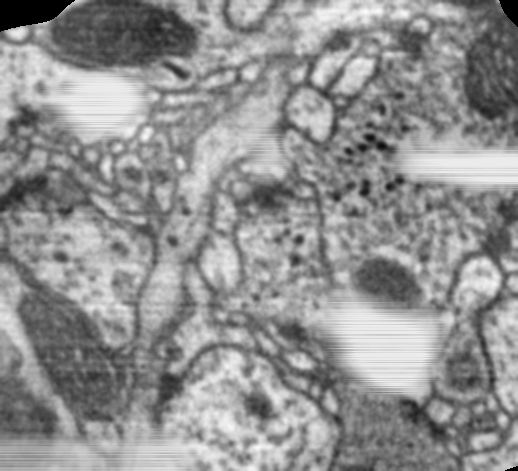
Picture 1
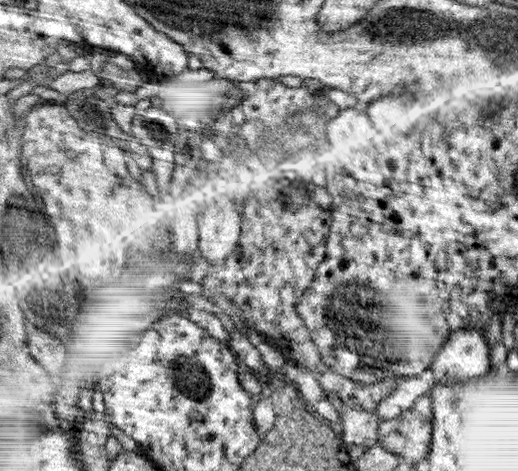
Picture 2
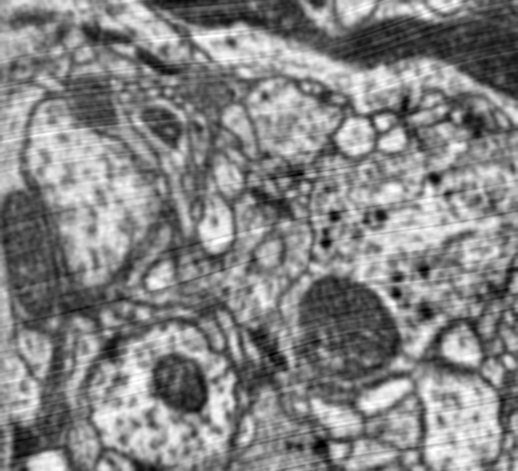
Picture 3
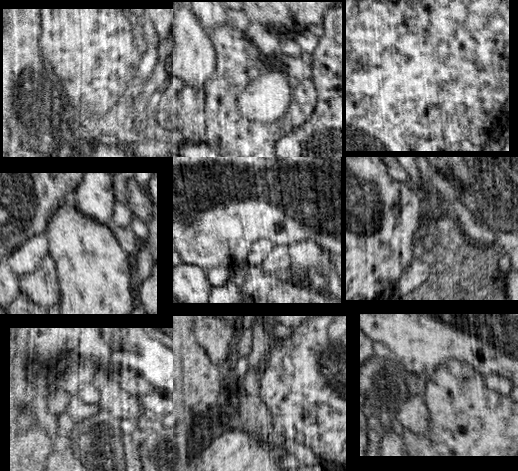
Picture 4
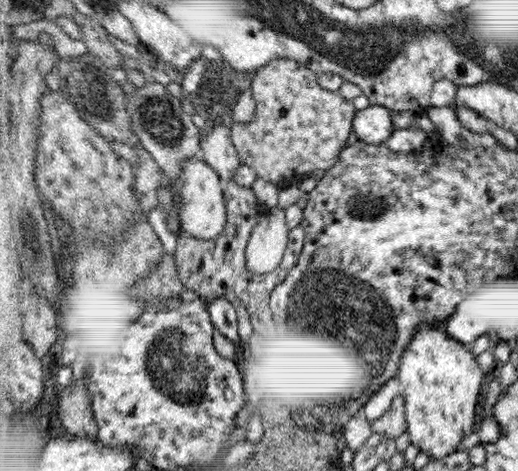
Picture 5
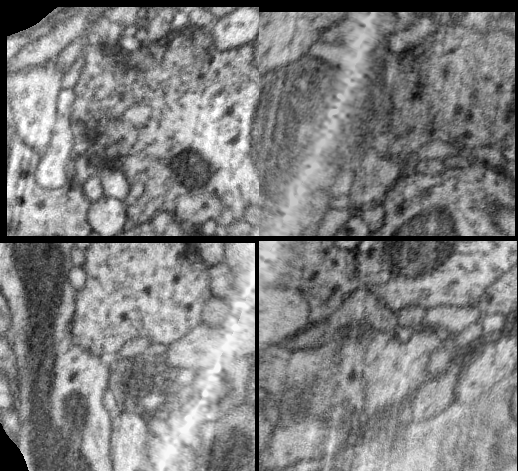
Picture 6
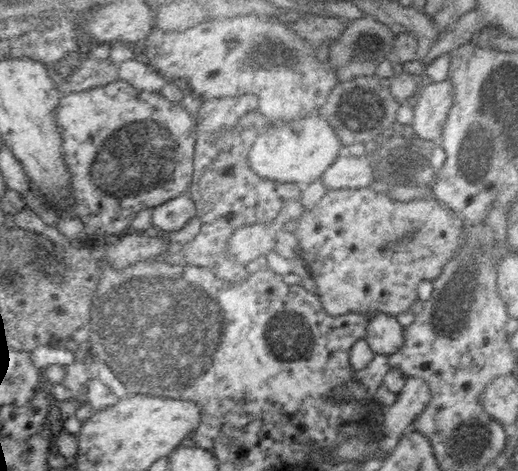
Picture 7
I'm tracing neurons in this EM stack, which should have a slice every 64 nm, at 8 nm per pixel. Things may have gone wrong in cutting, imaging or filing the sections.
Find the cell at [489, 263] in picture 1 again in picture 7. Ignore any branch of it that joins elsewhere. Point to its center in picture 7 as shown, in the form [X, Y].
[194, 466]

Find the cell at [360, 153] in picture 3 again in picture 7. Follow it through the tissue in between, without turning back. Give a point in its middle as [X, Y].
[385, 335]

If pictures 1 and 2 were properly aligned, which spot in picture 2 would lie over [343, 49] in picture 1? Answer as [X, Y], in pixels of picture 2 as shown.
[411, 92]

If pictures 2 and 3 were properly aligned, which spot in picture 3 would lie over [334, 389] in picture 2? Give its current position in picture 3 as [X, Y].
[312, 388]

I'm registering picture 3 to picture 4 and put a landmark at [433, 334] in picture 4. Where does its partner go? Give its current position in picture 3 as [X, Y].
[255, 43]

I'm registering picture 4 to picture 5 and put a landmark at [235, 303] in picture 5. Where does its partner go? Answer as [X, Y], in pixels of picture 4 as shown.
[224, 149]

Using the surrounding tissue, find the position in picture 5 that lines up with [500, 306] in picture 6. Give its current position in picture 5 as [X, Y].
[69, 387]

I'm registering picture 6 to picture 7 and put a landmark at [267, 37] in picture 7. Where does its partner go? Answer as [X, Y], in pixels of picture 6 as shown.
[340, 420]

